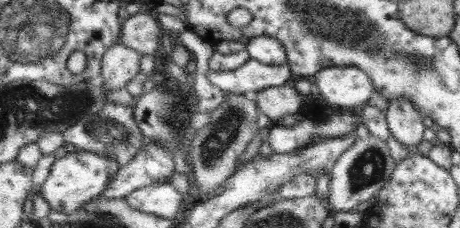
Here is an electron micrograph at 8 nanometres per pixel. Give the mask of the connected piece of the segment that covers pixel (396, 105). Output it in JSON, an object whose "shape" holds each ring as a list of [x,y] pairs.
{"shape":[[[392,99],[386,108],[385,121],[390,134],[411,152],[422,140],[422,115],[406,99]]]}

